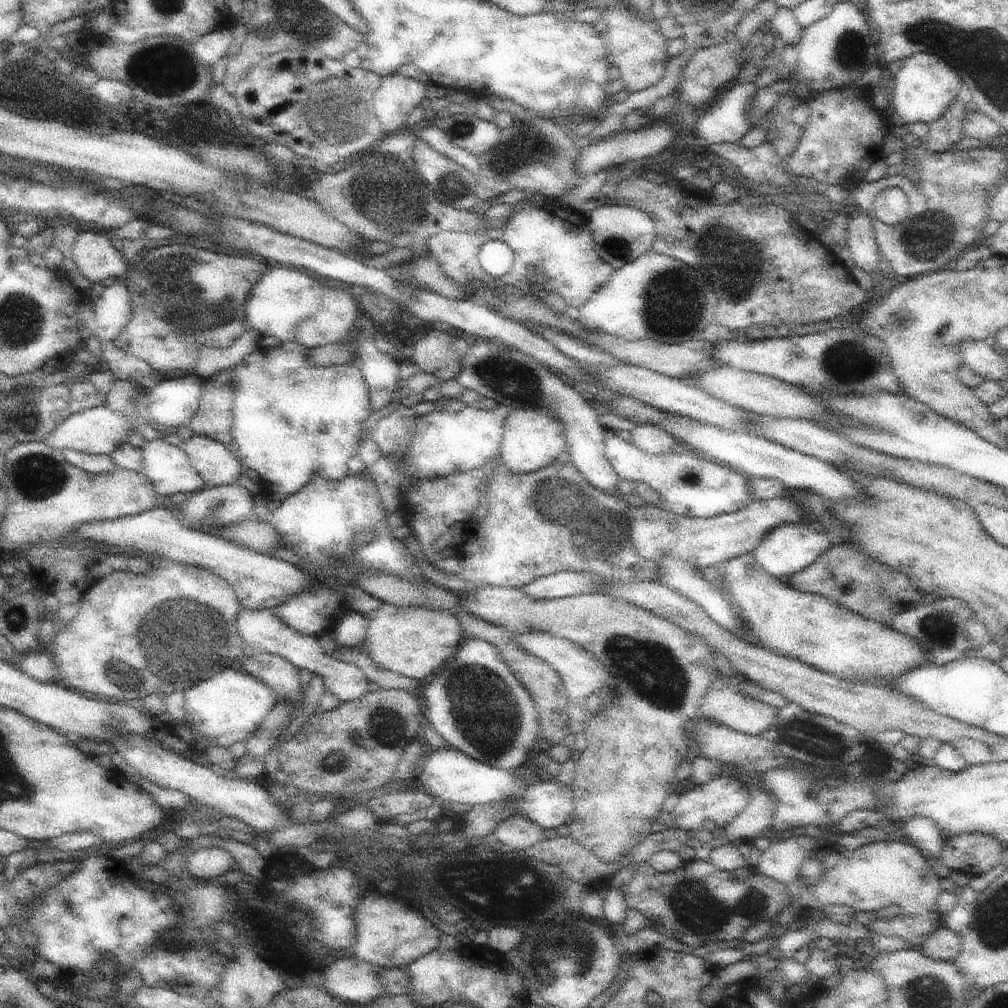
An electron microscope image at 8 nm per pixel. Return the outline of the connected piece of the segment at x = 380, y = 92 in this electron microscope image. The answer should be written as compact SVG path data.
M399 73L382 78L373 98L373 109L385 133L395 134L407 128L404 124L426 98L426 88L427 84Z

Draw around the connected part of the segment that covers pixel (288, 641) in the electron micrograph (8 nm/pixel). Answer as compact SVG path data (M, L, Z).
M242 607L237 618L237 629L248 651L280 655L293 662L298 669L308 669L314 675L319 674L325 682L325 688L335 694L342 703L358 700L375 687L356 664L335 660L324 653L317 636L298 632L286 622L282 622L271 610L259 611Z

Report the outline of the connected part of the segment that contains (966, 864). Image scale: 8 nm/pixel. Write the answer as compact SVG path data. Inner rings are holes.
M964 833L946 838L941 858L950 870L969 877L986 875L1001 861L1006 847L993 836Z

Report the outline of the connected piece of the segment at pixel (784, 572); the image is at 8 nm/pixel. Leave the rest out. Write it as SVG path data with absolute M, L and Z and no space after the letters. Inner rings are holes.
M786 523L771 530L759 542L759 545L753 550L752 554L758 561L758 564L777 579L796 574L808 568L813 562L816 562L824 552L832 545L831 535L817 532L810 528L810 525L802 523Z

